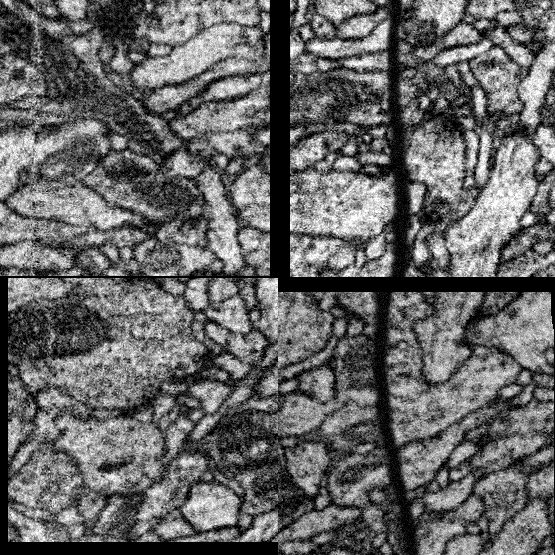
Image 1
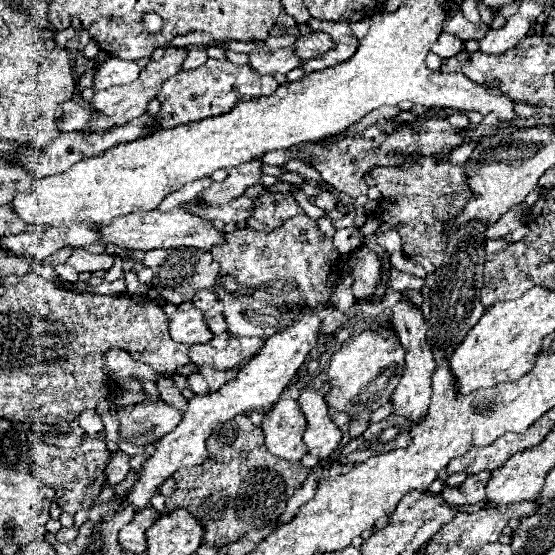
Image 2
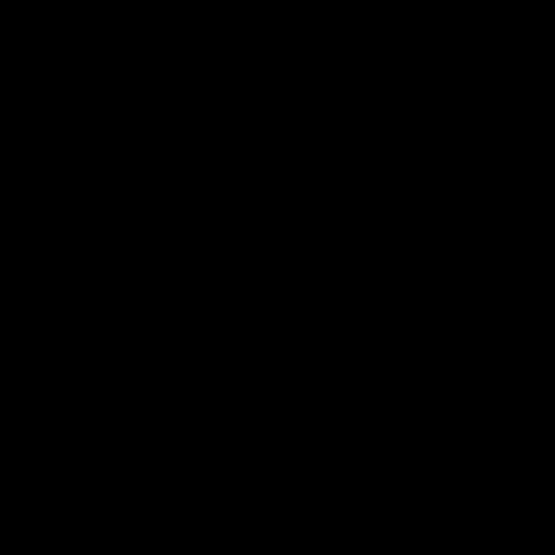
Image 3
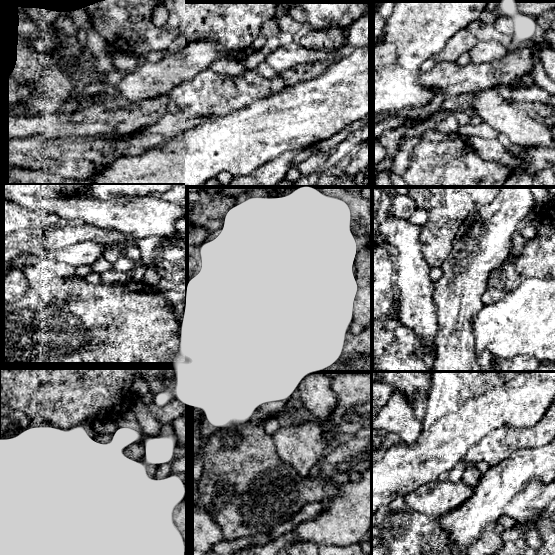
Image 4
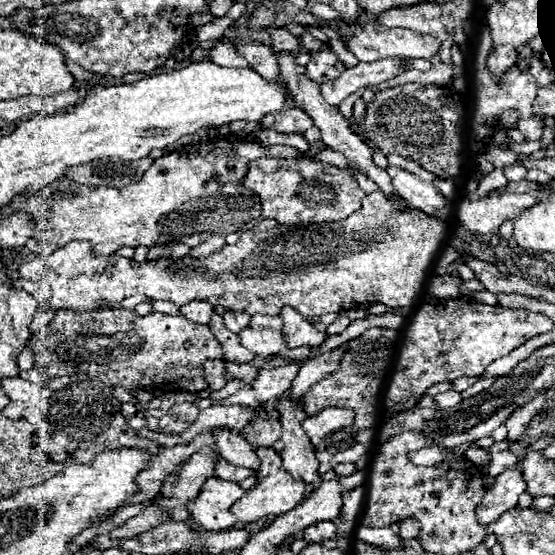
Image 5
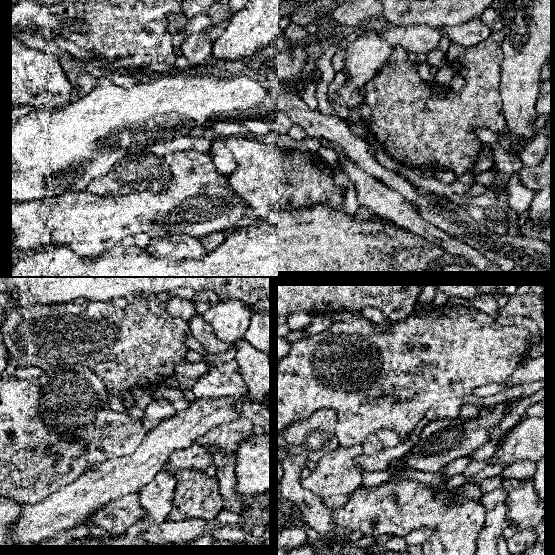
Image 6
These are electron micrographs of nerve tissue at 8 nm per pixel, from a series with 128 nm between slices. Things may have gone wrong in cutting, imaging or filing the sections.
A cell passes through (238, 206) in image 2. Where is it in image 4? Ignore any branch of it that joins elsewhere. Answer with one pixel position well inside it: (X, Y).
(210, 210)

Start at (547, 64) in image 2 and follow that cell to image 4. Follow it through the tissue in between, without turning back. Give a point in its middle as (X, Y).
(449, 80)

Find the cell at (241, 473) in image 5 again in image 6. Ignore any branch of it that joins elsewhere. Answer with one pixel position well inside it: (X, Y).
(193, 459)

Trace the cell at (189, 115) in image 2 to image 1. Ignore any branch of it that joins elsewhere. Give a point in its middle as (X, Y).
(230, 88)

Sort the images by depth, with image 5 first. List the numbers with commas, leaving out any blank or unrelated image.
5, 6, 1, 4, 2

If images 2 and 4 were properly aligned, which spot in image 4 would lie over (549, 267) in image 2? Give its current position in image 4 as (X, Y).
(552, 271)

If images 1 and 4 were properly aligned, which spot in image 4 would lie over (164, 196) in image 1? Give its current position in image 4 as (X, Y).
(169, 189)

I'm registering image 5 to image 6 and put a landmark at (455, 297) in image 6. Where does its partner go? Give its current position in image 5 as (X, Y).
(450, 286)

